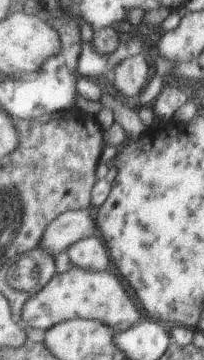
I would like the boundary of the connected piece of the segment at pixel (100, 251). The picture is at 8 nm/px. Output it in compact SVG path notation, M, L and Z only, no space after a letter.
M87 236L73 243L68 249L70 263L74 267L86 269L86 271L106 272L110 263L109 251L105 243L98 236Z

